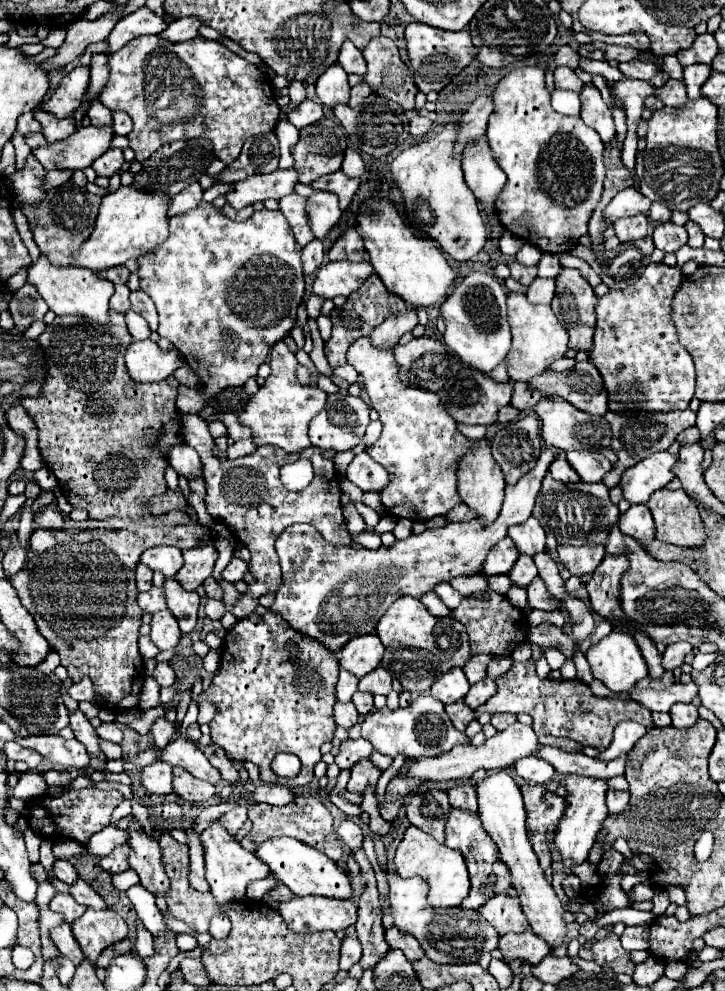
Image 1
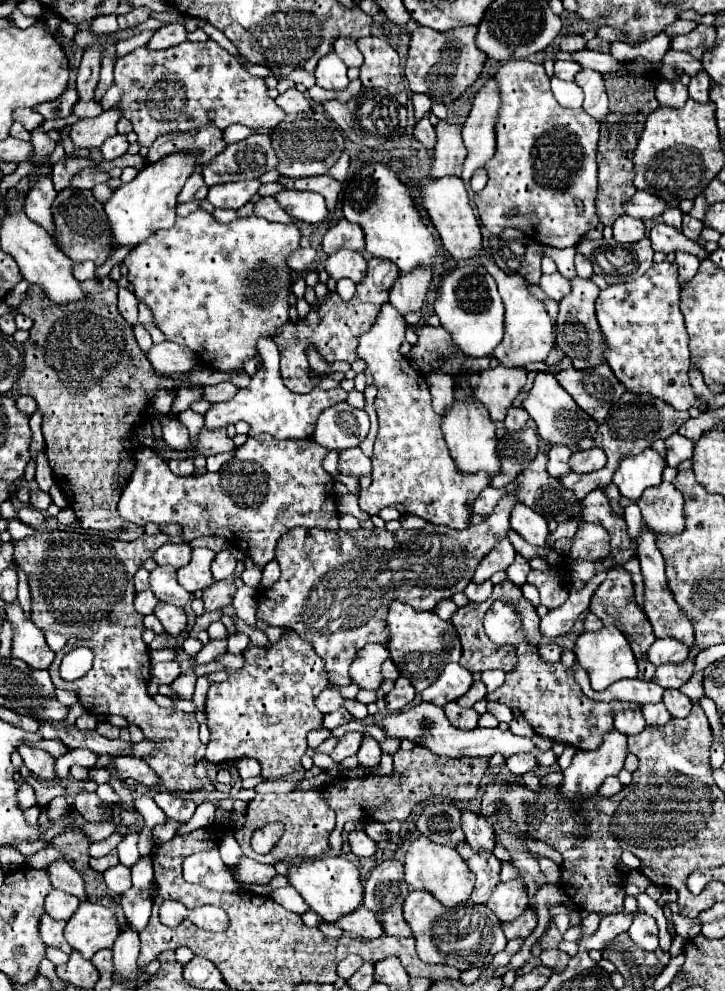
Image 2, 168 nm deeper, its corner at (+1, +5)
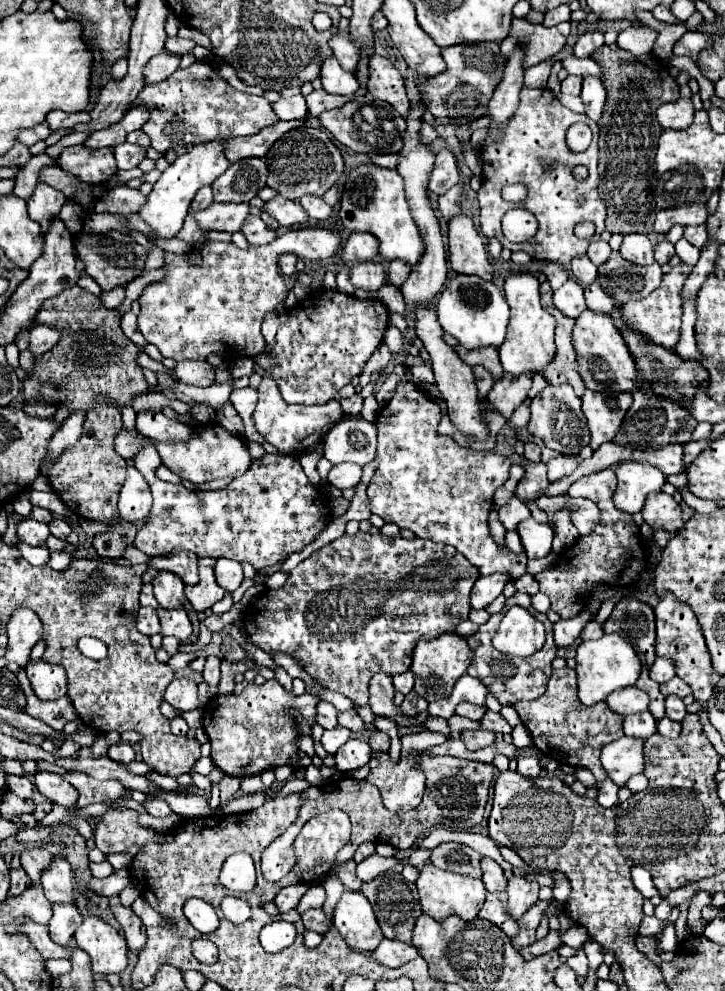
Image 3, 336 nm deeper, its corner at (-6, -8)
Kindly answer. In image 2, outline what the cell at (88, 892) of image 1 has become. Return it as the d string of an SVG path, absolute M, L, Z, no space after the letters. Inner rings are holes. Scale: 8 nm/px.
M57 859L55 863L51 863L47 867L47 875L49 875L49 881L51 881L51 885L55 889L65 891L65 893L75 895L81 901L85 901L85 885L83 885L83 879L81 879L81 875L65 859Z

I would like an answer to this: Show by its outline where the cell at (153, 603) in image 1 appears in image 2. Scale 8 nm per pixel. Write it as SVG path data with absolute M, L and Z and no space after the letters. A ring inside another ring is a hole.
M141 591L141 593L135 595L135 609L137 609L141 615L149 615L149 613L153 613L157 601L159 601L159 599L157 599L151 591Z

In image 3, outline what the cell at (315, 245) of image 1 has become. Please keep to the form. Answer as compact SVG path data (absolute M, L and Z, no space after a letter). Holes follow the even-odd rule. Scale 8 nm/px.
M282 254L280 256L280 262L278 262L278 266L280 266L280 270L282 270L282 274L284 276L294 276L298 270L296 270L296 256L294 254Z

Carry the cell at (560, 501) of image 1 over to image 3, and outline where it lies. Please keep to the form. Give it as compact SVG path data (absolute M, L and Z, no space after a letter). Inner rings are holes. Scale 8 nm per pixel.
M528 462L526 464L526 474L516 488L516 498L524 500L524 502L530 502L530 500L536 500L538 496L546 494L546 488L550 486L550 482L546 478L546 472L548 472L546 464Z

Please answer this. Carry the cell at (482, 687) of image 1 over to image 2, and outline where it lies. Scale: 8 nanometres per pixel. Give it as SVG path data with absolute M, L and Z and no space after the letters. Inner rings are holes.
M477 681L477 683L471 685L471 689L469 689L463 697L457 699L457 703L459 703L461 707L473 707L477 701L485 699L485 695L487 695L487 689L485 689L483 681Z

